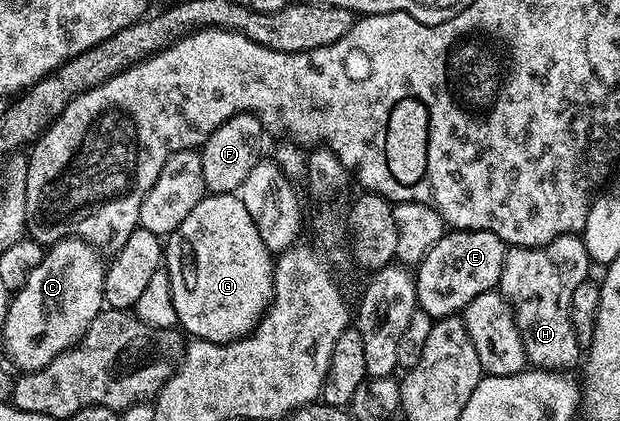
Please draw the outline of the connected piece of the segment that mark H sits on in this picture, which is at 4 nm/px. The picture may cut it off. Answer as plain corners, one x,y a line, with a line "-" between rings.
577,235
557,237
551,243
537,245
534,249
513,247
506,252
499,292
513,308
513,318
523,339
525,359
532,368
569,371
576,361
578,364
582,360
583,347
575,339
575,327
571,323
571,295
575,295
575,287
586,280
589,263
587,247

